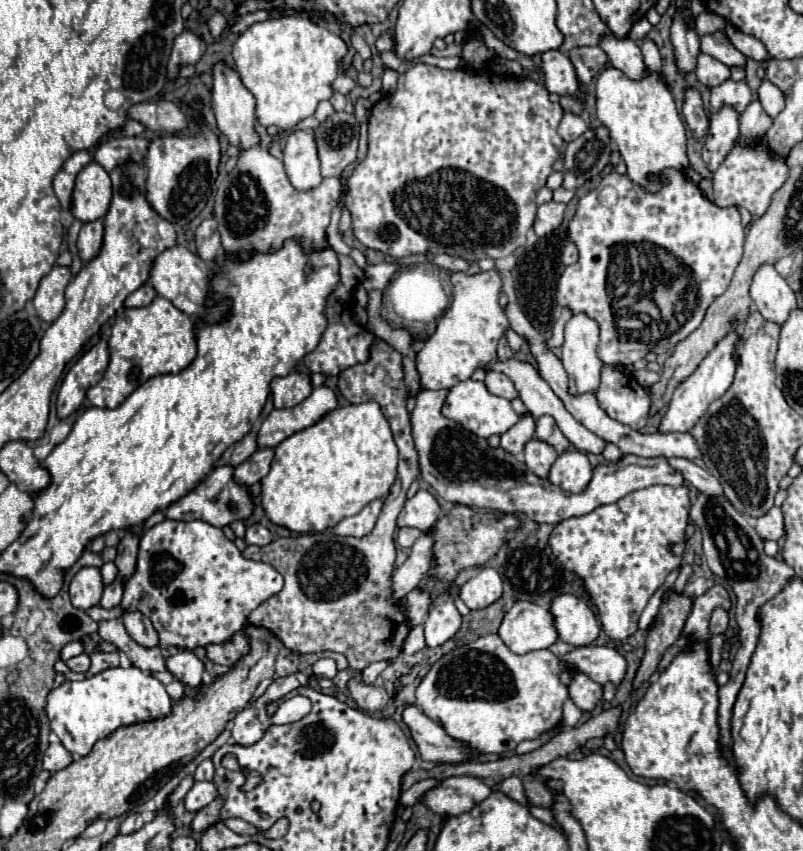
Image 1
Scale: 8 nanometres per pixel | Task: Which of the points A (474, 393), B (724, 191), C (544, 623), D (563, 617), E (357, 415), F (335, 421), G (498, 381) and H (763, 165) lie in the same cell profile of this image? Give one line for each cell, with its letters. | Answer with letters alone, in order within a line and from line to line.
A
B H
C
D
E F
G

